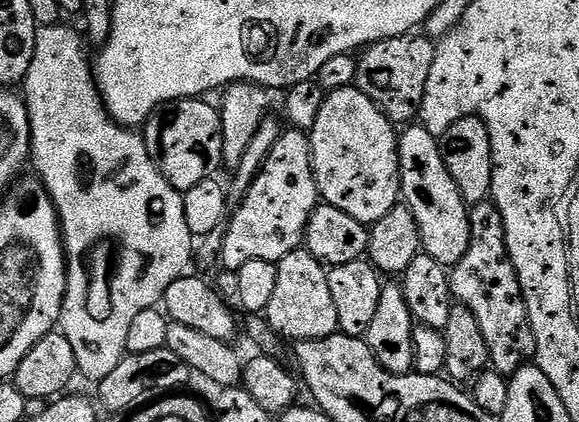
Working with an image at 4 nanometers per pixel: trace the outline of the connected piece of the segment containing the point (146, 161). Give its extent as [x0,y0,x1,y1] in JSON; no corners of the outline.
[22,23,194,384]

